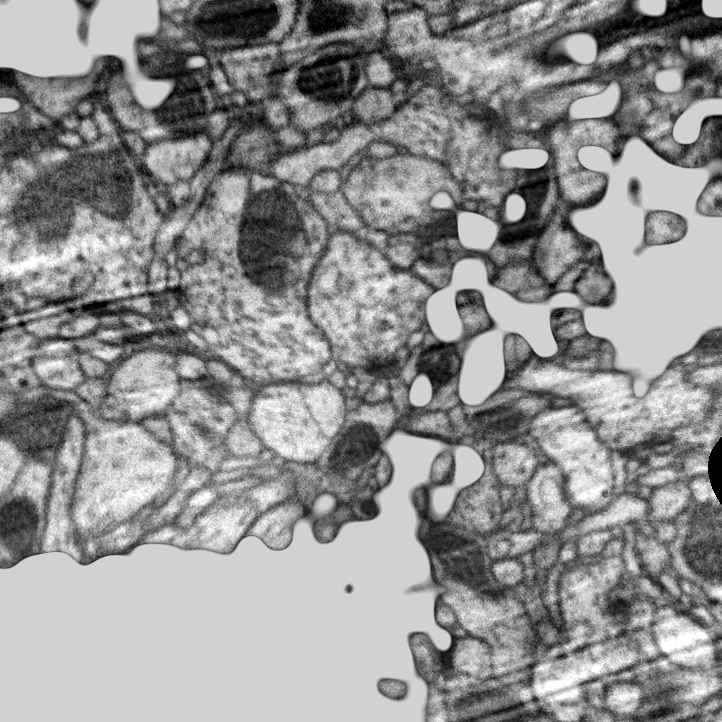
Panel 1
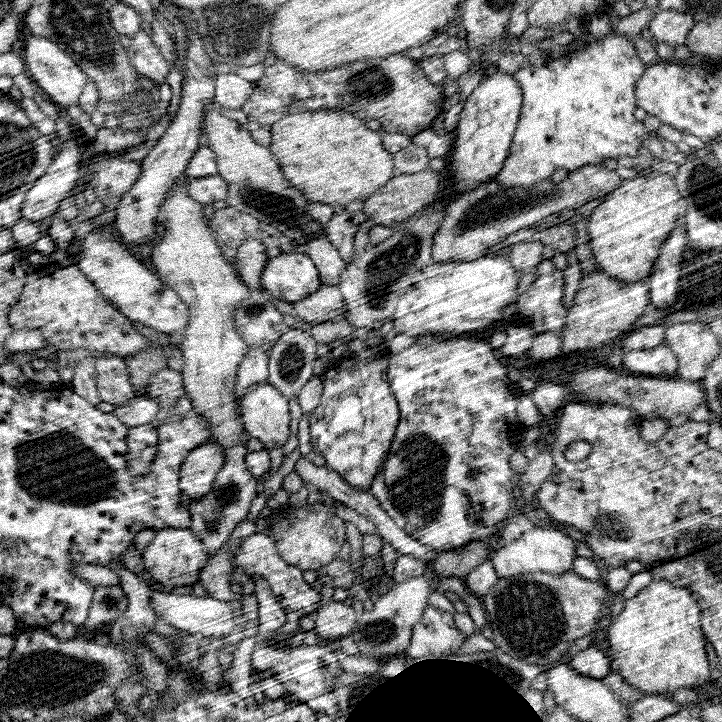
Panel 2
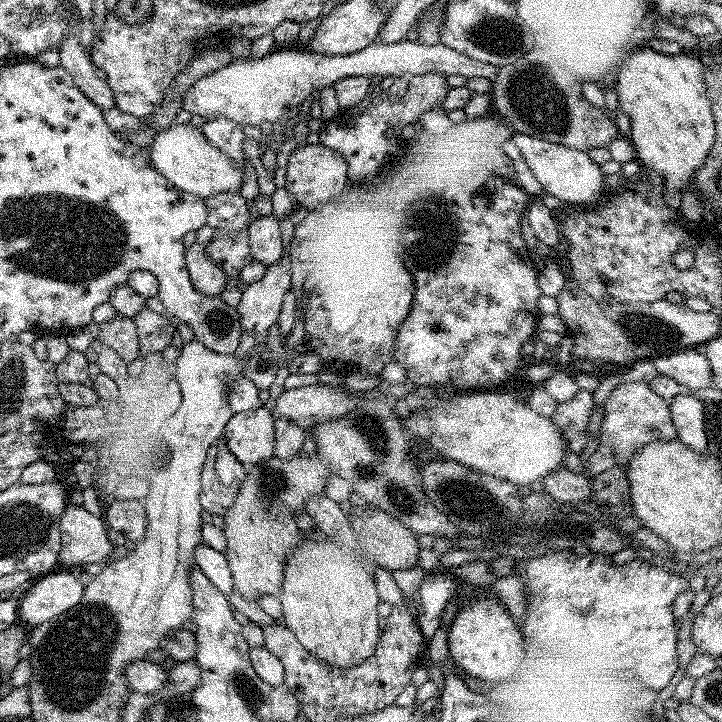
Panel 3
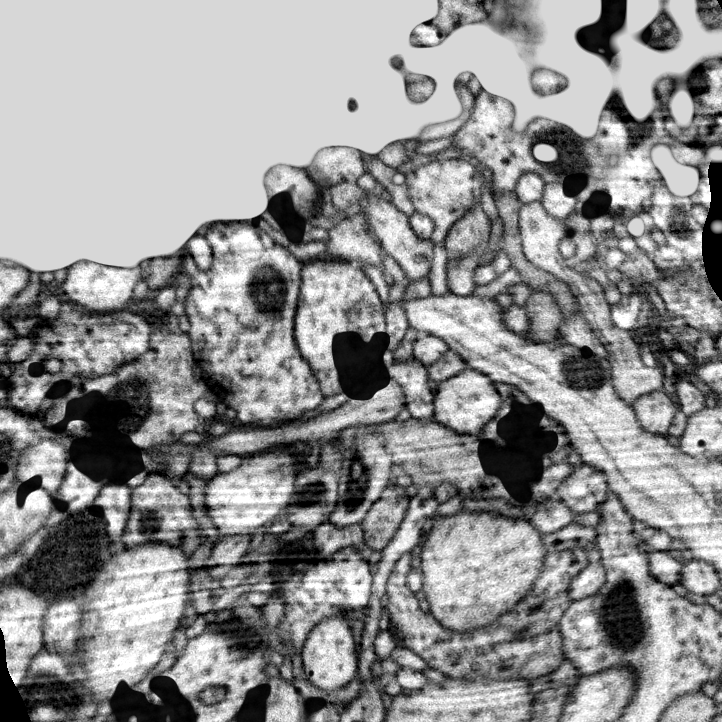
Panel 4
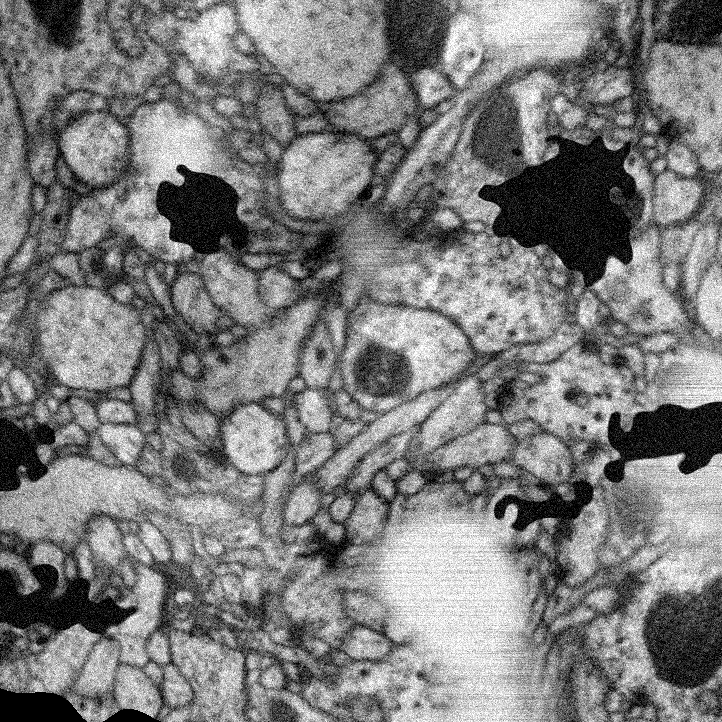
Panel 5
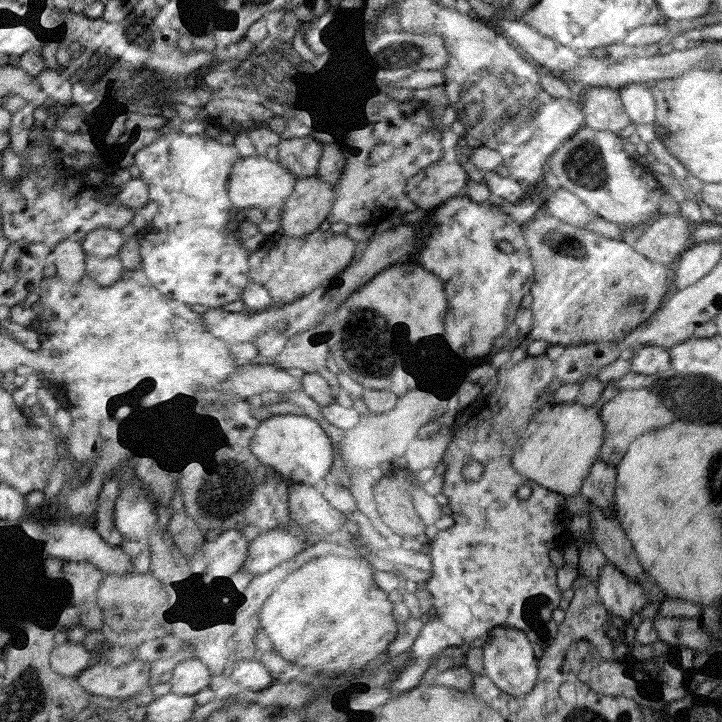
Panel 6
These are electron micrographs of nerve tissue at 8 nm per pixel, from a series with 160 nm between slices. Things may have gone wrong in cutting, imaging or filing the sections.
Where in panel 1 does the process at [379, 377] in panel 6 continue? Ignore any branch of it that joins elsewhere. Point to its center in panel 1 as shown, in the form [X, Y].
[364, 309]

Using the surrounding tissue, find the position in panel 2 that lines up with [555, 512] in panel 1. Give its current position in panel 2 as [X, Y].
[143, 209]

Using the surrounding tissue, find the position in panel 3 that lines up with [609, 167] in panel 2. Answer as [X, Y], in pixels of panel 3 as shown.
[639, 552]

